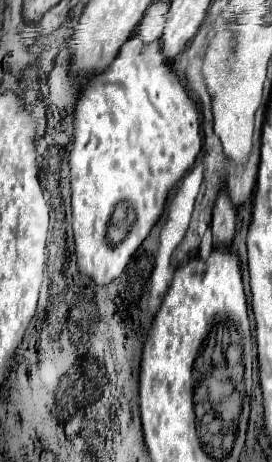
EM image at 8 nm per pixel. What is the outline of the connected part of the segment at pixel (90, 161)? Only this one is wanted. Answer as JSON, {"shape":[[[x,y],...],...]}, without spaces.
{"shape":[[[133,35],[119,49],[119,55],[103,73],[93,75],[83,87],[73,111],[73,139],[69,153],[73,235],[79,271],[97,285],[115,281],[131,255],[141,247],[163,215],[169,191],[191,171],[201,151],[199,113],[189,99],[175,71],[161,59],[161,49],[149,49]]]}

